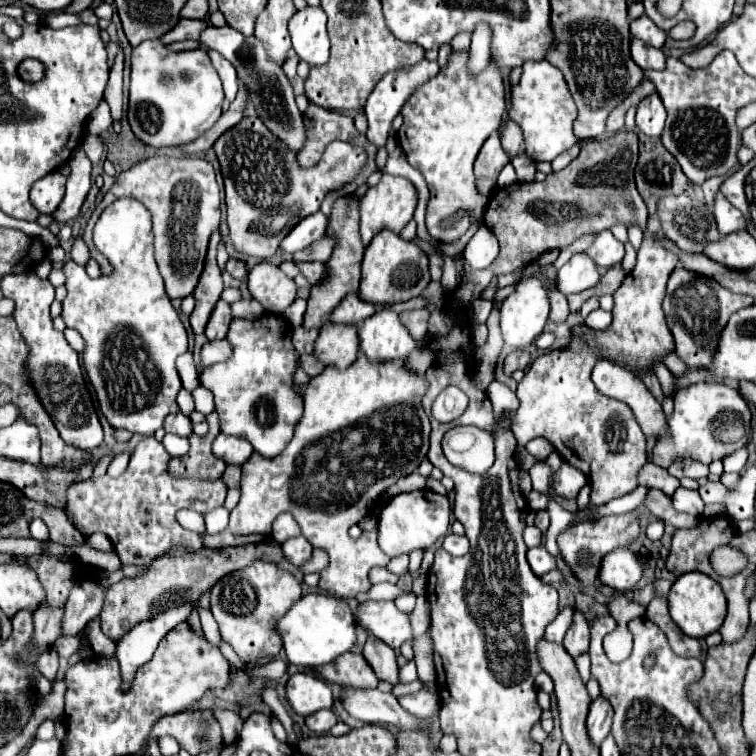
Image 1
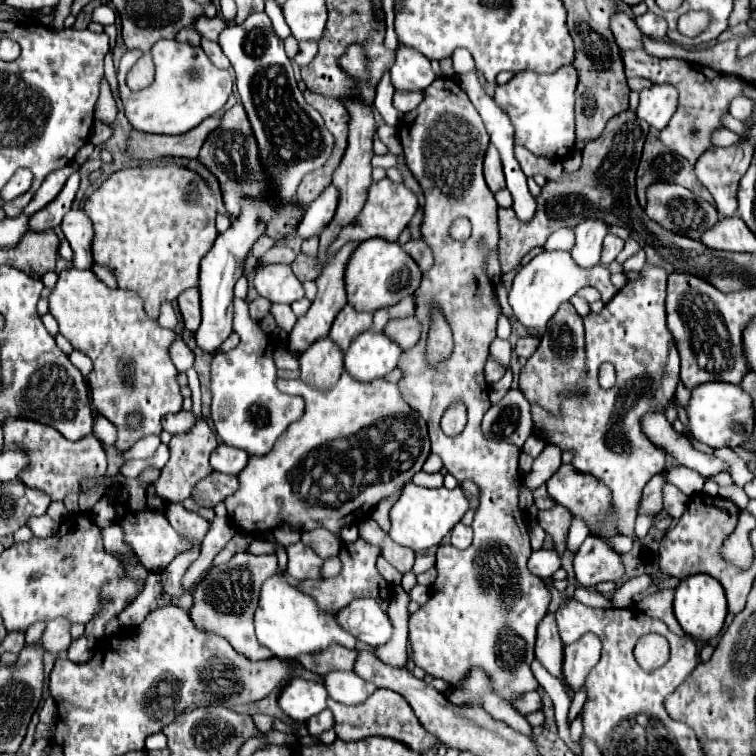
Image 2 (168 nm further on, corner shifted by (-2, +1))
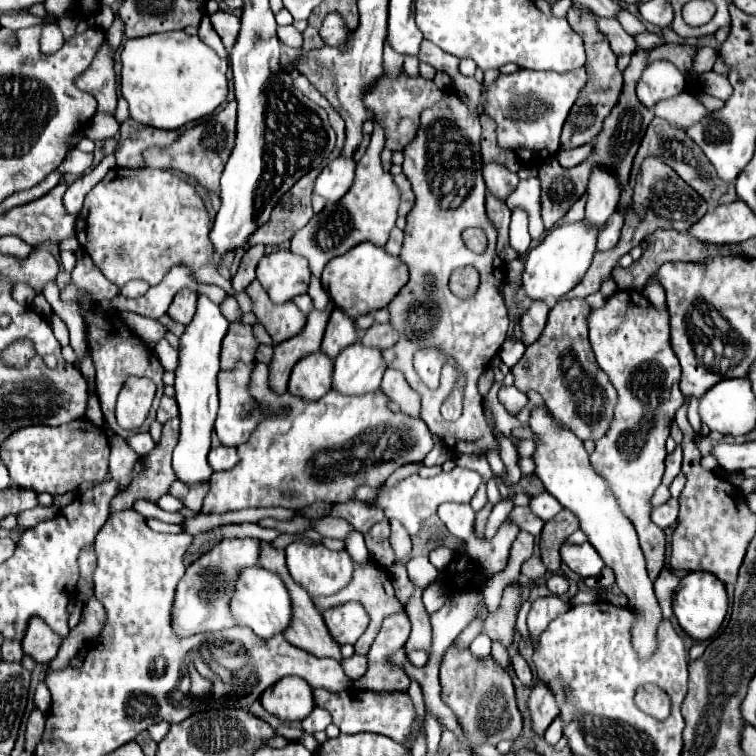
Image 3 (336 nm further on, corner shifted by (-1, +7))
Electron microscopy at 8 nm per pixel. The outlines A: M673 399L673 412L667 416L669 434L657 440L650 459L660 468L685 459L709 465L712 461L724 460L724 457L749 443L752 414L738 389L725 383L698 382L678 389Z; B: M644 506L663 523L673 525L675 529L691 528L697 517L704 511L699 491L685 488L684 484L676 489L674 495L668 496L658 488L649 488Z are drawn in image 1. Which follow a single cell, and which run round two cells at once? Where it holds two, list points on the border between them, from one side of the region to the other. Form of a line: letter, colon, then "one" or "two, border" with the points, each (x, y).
A: one
B: two, border (671, 496), (672, 505), (675, 508), (689, 512), (696, 518)

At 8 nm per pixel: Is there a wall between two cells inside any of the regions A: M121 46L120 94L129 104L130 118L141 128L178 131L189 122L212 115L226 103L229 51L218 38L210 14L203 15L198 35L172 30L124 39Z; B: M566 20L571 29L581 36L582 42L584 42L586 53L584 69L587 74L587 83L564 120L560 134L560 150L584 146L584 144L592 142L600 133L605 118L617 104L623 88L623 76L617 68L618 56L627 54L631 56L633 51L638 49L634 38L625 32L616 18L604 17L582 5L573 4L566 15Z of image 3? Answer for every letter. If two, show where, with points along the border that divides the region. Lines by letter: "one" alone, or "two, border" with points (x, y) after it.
A: two, border (198, 34), (218, 54), (228, 58)
B: two, border (588, 9), (587, 11), (593, 17), (596, 27), (607, 40), (610, 49), (617, 57)

